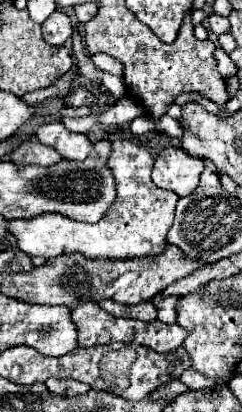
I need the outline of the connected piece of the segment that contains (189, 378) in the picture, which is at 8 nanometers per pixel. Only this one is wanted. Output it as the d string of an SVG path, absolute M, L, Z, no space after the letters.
M187 368L187 370L179 376L179 380L181 380L185 386L189 386L189 390L201 390L201 388L213 388L213 386L215 386L215 382L205 380L203 374L197 374L197 370L193 370L193 368Z

